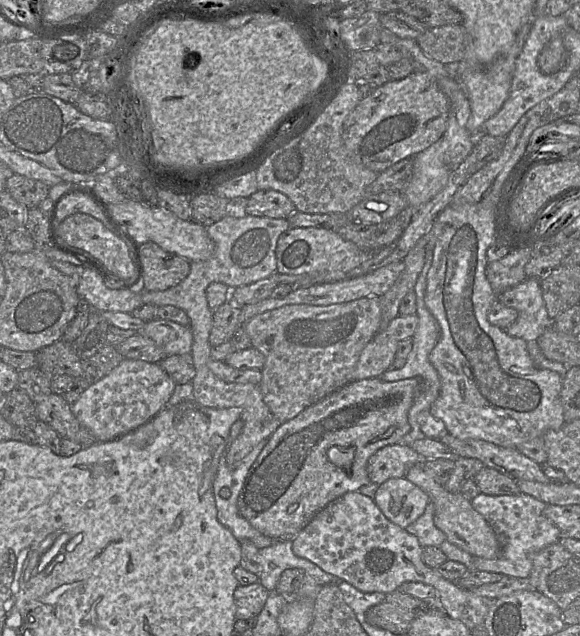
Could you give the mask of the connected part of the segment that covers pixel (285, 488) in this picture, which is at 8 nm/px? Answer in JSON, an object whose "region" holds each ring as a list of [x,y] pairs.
{"region":[[[377,377],[355,380],[354,382],[350,382],[346,386],[333,392],[316,404],[306,408],[295,418],[283,423],[268,439],[262,452],[248,471],[237,503],[241,516],[244,517],[253,528],[265,536],[268,536],[276,541],[292,541],[312,520],[312,518],[329,503],[346,493],[356,492],[362,486],[370,484],[371,481],[367,473],[369,458],[385,446],[400,444],[401,439],[410,432],[411,426],[408,422],[408,413],[416,395],[422,388],[422,382],[423,379],[421,377],[407,378],[392,382],[385,382]]]}

